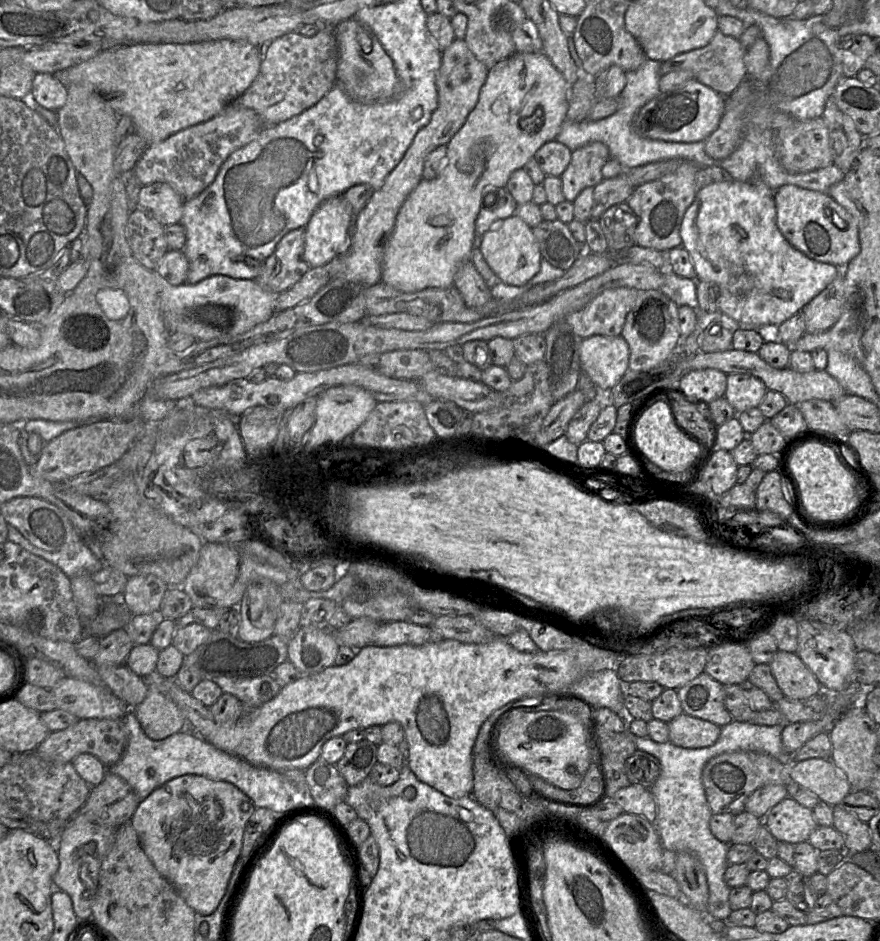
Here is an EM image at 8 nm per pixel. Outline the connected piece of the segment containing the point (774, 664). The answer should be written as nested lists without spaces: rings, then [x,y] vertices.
[[[778,650],[769,666],[785,697],[802,700],[823,690],[814,674],[796,653]]]

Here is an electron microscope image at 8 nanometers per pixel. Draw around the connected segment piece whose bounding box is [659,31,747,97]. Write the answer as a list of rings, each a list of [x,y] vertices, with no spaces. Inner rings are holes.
[[[717,31],[713,39],[706,46],[681,53],[672,59],[661,62],[659,77],[674,71],[689,71],[698,82],[726,97],[747,78],[746,52],[747,50],[740,44],[738,39]]]

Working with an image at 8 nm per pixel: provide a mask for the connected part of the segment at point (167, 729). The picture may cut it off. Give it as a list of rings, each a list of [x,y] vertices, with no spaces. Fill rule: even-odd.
[[[148,685],[146,698],[130,711],[134,712],[144,733],[152,740],[163,740],[188,726],[181,710],[154,685]]]

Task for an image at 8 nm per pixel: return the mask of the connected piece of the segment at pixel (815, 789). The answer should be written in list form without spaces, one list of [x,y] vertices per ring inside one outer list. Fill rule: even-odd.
[[[812,758],[794,763],[787,769],[787,778],[831,806],[839,805],[852,790],[830,759]]]

